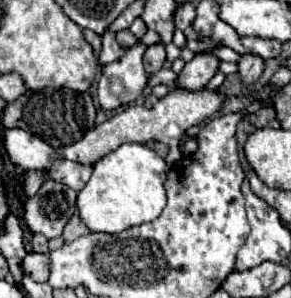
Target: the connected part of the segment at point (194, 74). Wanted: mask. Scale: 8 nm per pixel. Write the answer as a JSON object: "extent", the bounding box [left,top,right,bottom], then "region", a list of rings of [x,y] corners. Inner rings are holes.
{"extent":[178,53,220,91],"region":[[[212,53],[194,55],[194,59],[186,63],[182,73],[178,75],[178,87],[190,89],[190,91],[204,89],[208,81],[218,73],[218,65],[220,65],[220,59]]]}

